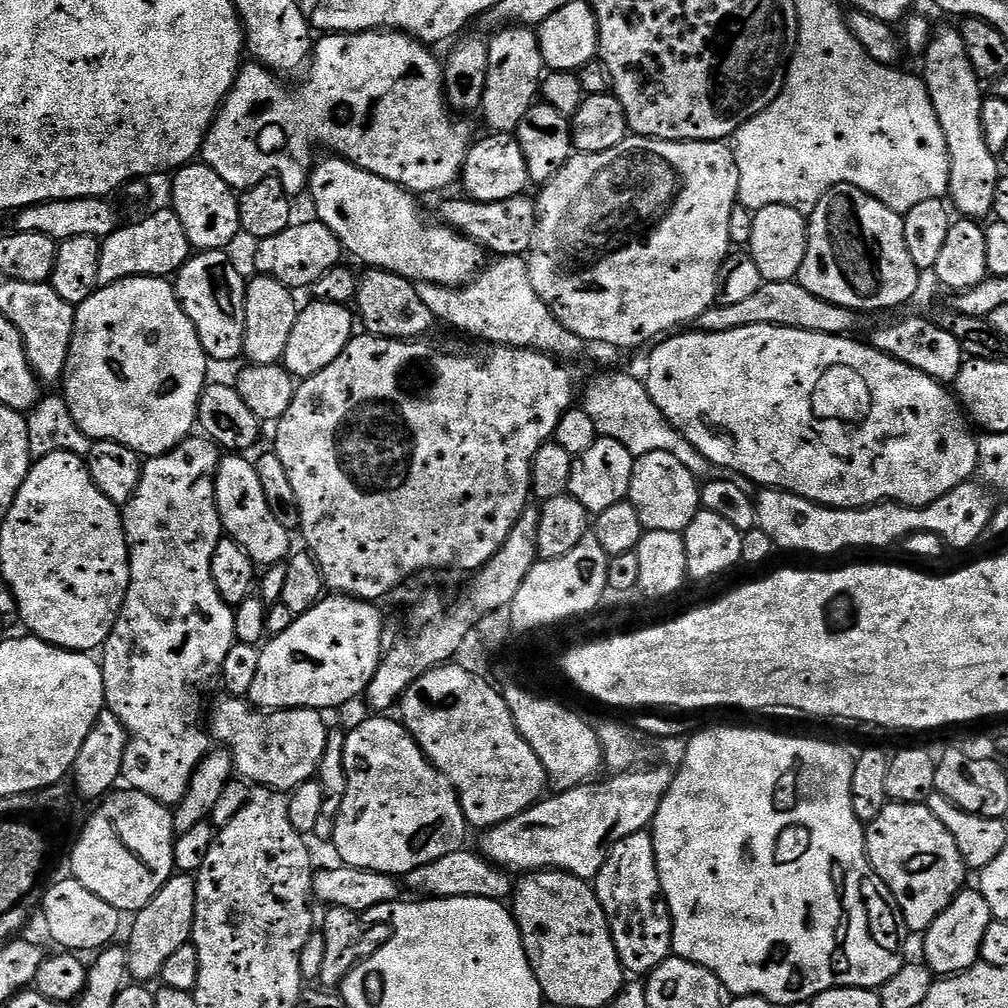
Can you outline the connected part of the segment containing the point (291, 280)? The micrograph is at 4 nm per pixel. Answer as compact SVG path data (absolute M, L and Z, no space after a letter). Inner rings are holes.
M315 218L305 224L293 223L291 228L274 234L274 238L259 241L256 247L256 269L261 276L269 276L293 290L314 285L320 276L341 263L340 240L332 231Z

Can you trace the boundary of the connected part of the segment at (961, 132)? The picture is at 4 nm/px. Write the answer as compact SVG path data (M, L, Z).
M937 27L932 33L932 39L928 41L928 47L922 53L922 59L922 79L934 102L942 134L946 134L946 146L950 154L948 196L951 207L955 211L957 208L961 217L983 221L983 216L993 215L994 194L1002 169L996 161L999 159L986 146L986 138L982 134L982 102L986 96L985 93L980 93L982 81L976 75L974 66L970 66L970 57L966 55L959 27Z

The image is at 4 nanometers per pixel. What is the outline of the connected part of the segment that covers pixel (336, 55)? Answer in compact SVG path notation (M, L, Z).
M373 30L370 32L338 32L335 34L324 34L315 41L312 55L310 57L310 69L312 73L304 80L304 85L300 88L300 100L295 100L282 85L277 77L269 72L263 64L259 62L245 63L236 76L234 86L228 91L228 96L220 111L216 113L215 120L212 121L212 129L204 139L202 149L203 163L210 165L214 171L229 184L233 190L243 190L258 186L267 176L276 176L282 182L289 196L296 198L301 191L305 191L310 179L310 173L314 167L312 160L312 147L315 144L328 144L331 140L336 140L337 157L349 160L352 164L358 165L362 170L370 174L378 174L378 178L386 178L390 182L397 184L399 188L405 188L407 192L421 194L420 192L440 192L443 188L448 188L452 183L461 179L464 163L468 157L468 149L474 143L472 128L467 124L467 119L455 118L447 107L444 99L444 69L441 61L436 61L436 56L431 47L421 44L419 40L413 40L406 32L394 32L391 30Z

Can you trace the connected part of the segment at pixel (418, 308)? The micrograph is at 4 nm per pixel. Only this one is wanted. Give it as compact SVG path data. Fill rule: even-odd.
M365 269L357 281L355 297L356 310L366 326L369 335L386 337L392 340L411 340L424 338L434 325L434 318L430 310L420 297L420 290L411 281L380 269ZM358 304L358 306L357 306Z

